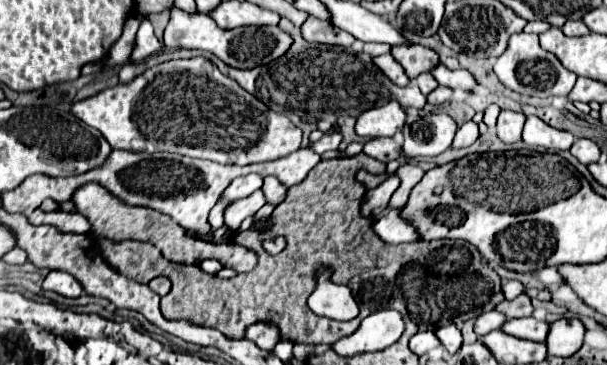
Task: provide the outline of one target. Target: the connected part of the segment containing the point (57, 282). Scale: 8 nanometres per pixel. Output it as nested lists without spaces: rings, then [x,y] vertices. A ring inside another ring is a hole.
[[[51,271],[47,275],[47,279],[43,281],[43,289],[45,291],[55,291],[55,293],[59,293],[63,297],[69,297],[69,299],[77,299],[83,293],[81,283],[65,271]]]

